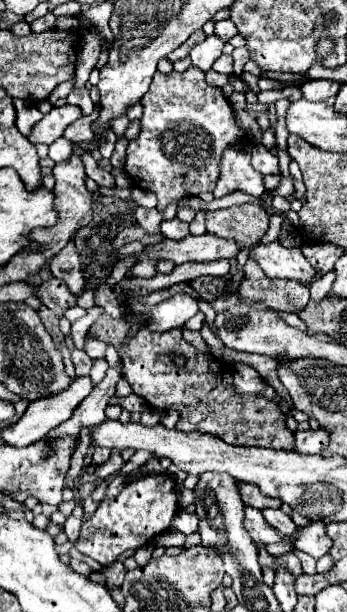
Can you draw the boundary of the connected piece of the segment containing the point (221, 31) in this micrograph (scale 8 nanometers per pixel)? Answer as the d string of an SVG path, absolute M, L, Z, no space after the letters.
M220 20L216 22L216 36L220 36L224 42L228 42L232 36L236 36L236 24L232 24L232 20Z

